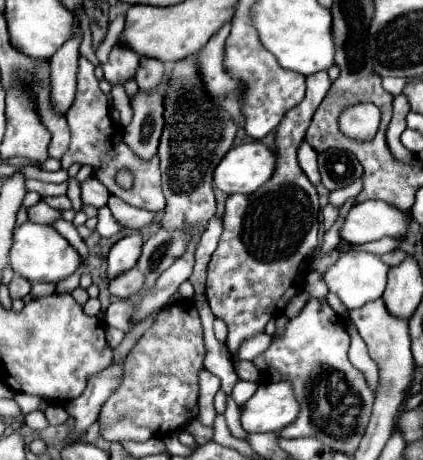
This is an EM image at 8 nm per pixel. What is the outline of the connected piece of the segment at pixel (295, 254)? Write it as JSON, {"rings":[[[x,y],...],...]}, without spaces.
{"rings":[[[315,72],[307,76],[307,94],[305,100],[299,102],[291,112],[281,120],[277,128],[277,168],[275,176],[259,188],[259,192],[253,192],[251,196],[229,196],[225,214],[223,214],[223,234],[219,240],[217,250],[213,252],[209,266],[207,266],[207,300],[217,318],[221,318],[229,328],[227,348],[231,358],[235,356],[239,344],[245,338],[251,338],[257,332],[263,332],[269,318],[275,314],[275,310],[285,308],[289,300],[303,290],[303,278],[307,274],[307,264],[311,262],[315,250],[317,250],[317,212],[319,212],[319,200],[315,186],[307,180],[305,172],[297,164],[297,148],[299,140],[303,140],[311,116],[315,114],[317,106],[325,98],[327,90],[331,86],[331,80],[327,72]]]}

